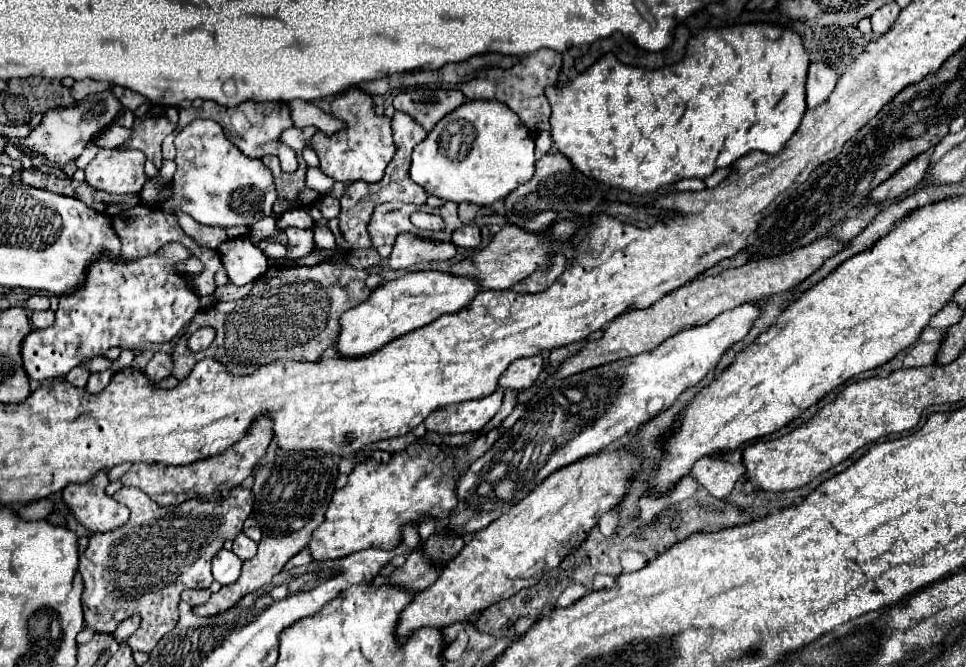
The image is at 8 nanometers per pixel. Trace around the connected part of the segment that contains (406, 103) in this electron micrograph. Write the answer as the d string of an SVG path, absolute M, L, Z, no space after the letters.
M409 88L399 92L393 100L395 110L409 114L415 122L419 122L427 132L445 118L449 112L459 108L465 102L463 92L445 90L445 88Z

